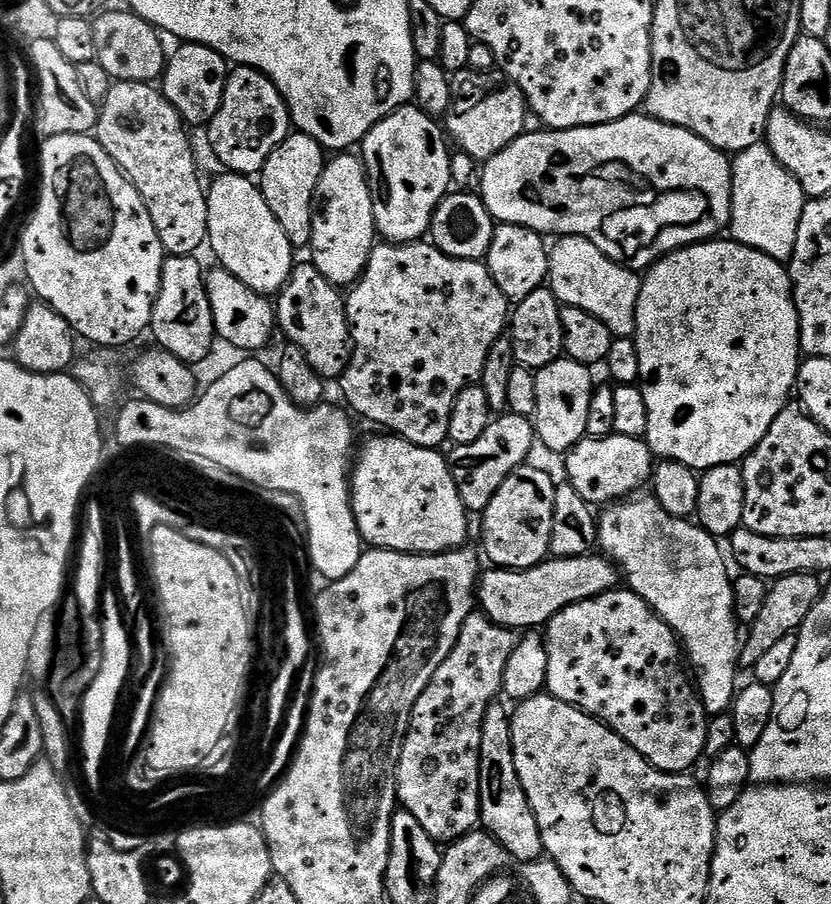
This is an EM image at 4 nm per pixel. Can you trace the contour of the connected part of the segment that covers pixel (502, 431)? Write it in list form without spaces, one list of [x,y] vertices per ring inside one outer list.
[[[500,414],[493,419],[490,426],[486,426],[486,434],[482,434],[482,438],[477,438],[469,444],[457,444],[451,449],[452,456],[447,457],[448,469],[452,471],[452,477],[458,486],[458,494],[469,513],[483,513],[490,498],[494,498],[494,494],[498,494],[502,482],[506,482],[506,478],[510,478],[510,474],[515,468],[525,467],[527,460],[524,459],[531,454],[532,444],[534,445],[534,424],[529,417]]]

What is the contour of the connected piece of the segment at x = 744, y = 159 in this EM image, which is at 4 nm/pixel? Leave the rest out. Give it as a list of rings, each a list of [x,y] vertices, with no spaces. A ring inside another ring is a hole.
[[[764,142],[735,153],[731,161],[731,239],[775,260],[791,261],[798,242],[798,222],[802,222],[802,210],[806,203],[802,186],[798,186],[798,178],[776,163],[774,154]]]

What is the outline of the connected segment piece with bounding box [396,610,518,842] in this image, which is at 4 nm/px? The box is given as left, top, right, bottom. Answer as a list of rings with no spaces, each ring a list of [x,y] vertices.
[[[473,610],[466,618],[466,622],[462,622],[458,638],[454,642],[450,654],[446,654],[446,662],[442,662],[442,666],[438,666],[438,670],[434,670],[434,678],[430,678],[430,686],[426,686],[426,690],[422,690],[422,698],[418,698],[418,702],[414,702],[414,710],[410,714],[410,726],[406,730],[406,738],[402,742],[402,754],[398,758],[398,766],[396,767],[396,799],[402,805],[403,811],[414,814],[414,818],[418,818],[418,823],[422,825],[422,830],[426,830],[426,834],[430,834],[430,838],[434,838],[437,842],[461,840],[467,832],[477,831],[480,824],[480,747],[482,746],[482,722],[486,718],[488,707],[491,704],[497,703],[498,697],[501,695],[506,662],[509,661],[510,654],[513,654],[517,641],[518,636],[513,629],[498,626],[489,616],[484,615],[483,612]]]

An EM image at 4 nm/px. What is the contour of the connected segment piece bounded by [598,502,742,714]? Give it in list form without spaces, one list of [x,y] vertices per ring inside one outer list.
[[[613,502],[599,513],[599,547],[603,555],[616,565],[623,583],[624,580],[628,583],[625,584],[627,591],[638,594],[638,598],[646,601],[665,620],[680,641],[687,663],[694,673],[694,684],[700,693],[700,700],[704,703],[705,712],[727,713],[738,691],[736,668],[738,669],[740,664],[742,647],[742,628],[734,610],[733,577],[728,576],[729,561],[725,553],[724,556],[720,553],[720,548],[716,545],[719,544],[717,537],[710,535],[699,523],[689,522],[659,510],[653,511],[651,520],[640,512],[624,512],[624,506],[623,503]]]

